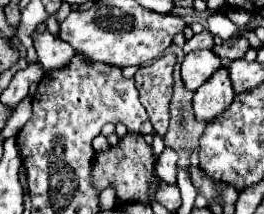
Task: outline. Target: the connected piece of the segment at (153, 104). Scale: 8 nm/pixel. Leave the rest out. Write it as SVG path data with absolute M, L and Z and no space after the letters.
M168 53L160 59L156 59L148 67L140 67L138 73L134 75L138 91L140 91L140 101L148 111L148 117L160 137L166 135L168 129L168 103L172 97L172 69L174 69L174 55Z

